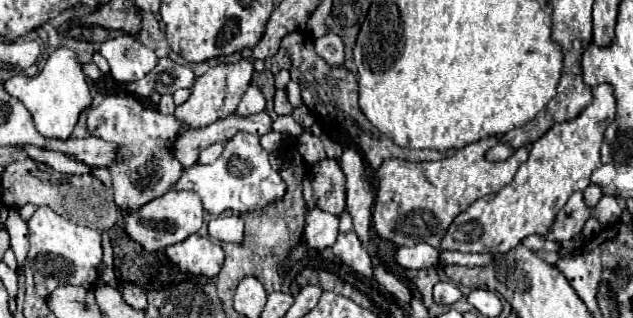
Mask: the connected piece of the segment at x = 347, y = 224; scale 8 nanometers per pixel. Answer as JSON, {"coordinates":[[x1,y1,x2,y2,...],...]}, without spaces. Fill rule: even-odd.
{"coordinates":[[343,212,339,216,341,224,339,224,339,236,333,244,333,252,347,264,351,266,355,272,371,278,373,276,373,270,371,270,371,260,369,260,369,254,363,250,355,230,353,230,353,224,351,224,351,216,347,212]]}

